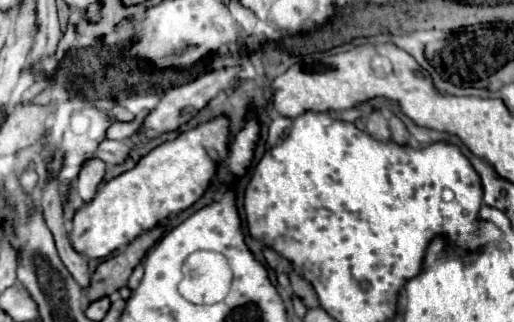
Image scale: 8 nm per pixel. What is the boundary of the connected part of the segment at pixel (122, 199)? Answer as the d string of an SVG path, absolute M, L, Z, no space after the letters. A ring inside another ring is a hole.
M218 116L156 146L132 170L102 184L94 200L82 204L74 214L70 240L76 252L86 254L88 258L104 258L112 250L126 246L140 234L156 228L170 216L190 208L202 198L216 176L218 162L212 156L220 154L222 160L228 158L228 142L230 122L226 116Z

